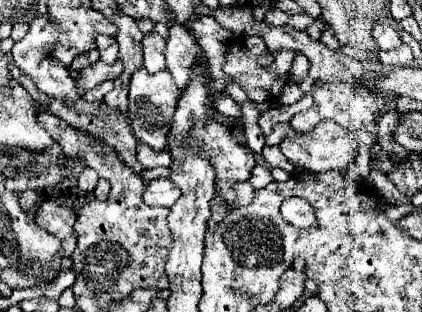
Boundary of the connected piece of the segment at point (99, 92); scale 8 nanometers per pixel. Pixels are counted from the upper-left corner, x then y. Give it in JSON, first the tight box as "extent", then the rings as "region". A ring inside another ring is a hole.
{"extent":[82,80,112,102],"region":[[[106,80],[104,84],[98,84],[96,88],[88,90],[88,94],[84,94],[82,98],[84,98],[84,100],[88,100],[88,102],[94,102],[94,100],[98,100],[98,102],[100,102],[100,100],[110,92],[110,90],[112,90],[112,80]]]}

